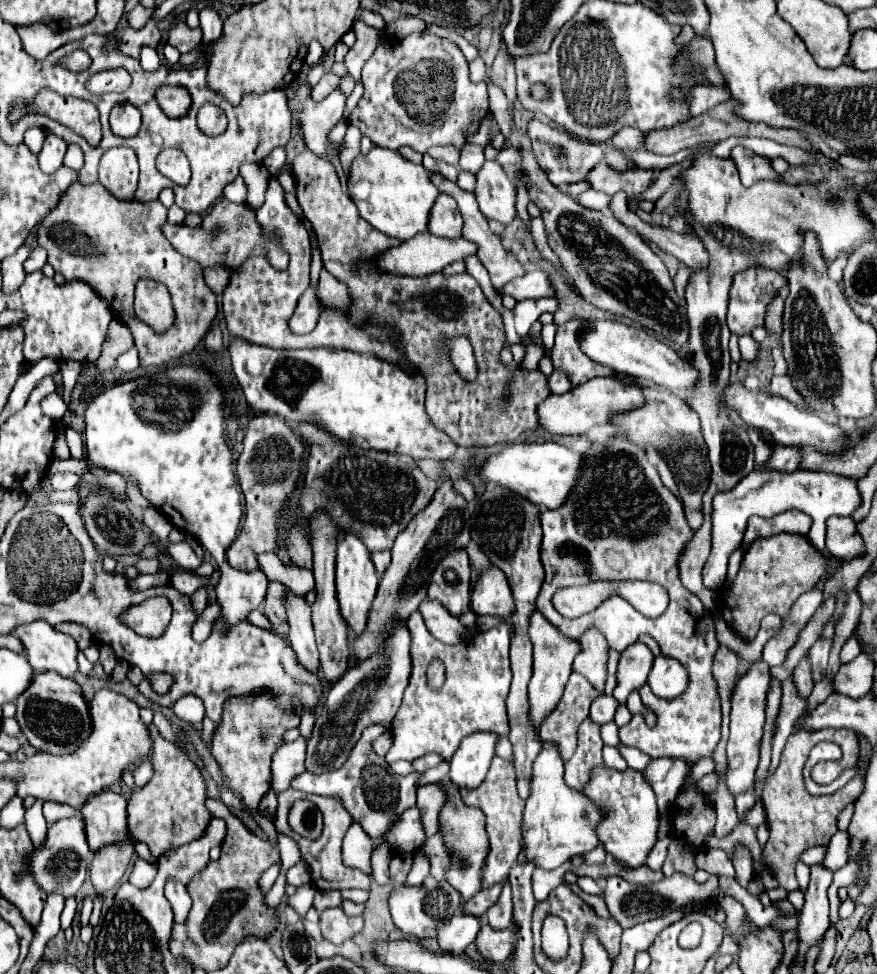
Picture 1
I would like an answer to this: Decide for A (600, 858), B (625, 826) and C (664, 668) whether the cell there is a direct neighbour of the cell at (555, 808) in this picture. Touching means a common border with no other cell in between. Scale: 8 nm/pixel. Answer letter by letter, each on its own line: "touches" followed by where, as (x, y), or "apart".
A: touches (590, 850)
B: touches (600, 809)
C: apart

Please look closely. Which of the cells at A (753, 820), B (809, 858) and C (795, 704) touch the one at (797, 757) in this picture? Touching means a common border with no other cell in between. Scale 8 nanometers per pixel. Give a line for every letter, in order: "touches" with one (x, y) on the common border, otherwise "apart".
A: touches (764, 809)
B: touches (808, 848)
C: touches (781, 753)

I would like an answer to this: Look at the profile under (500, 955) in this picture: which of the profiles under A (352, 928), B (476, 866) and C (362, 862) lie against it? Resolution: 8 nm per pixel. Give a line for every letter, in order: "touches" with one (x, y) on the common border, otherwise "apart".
A: apart
B: apart
C: apart

